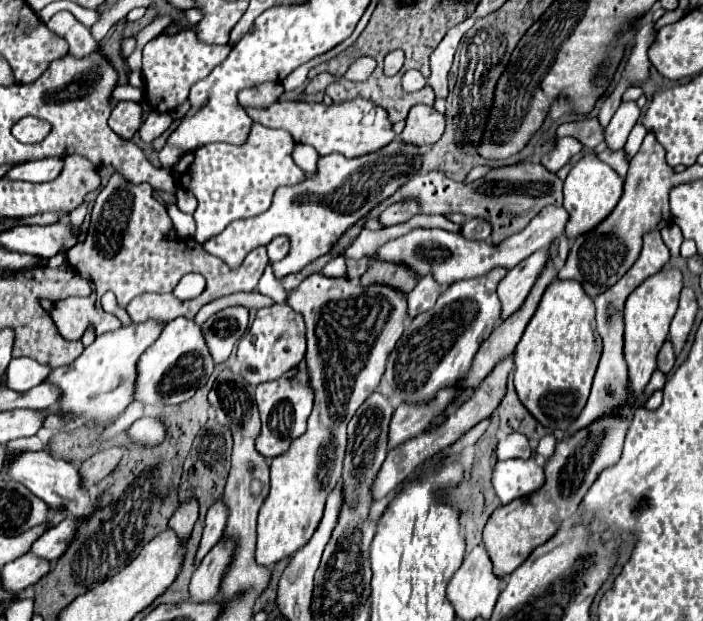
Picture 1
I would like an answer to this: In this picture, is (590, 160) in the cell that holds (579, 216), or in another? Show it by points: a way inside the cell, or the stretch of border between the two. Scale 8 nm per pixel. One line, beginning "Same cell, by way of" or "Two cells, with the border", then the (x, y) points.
Same cell, by way of (588, 188)

